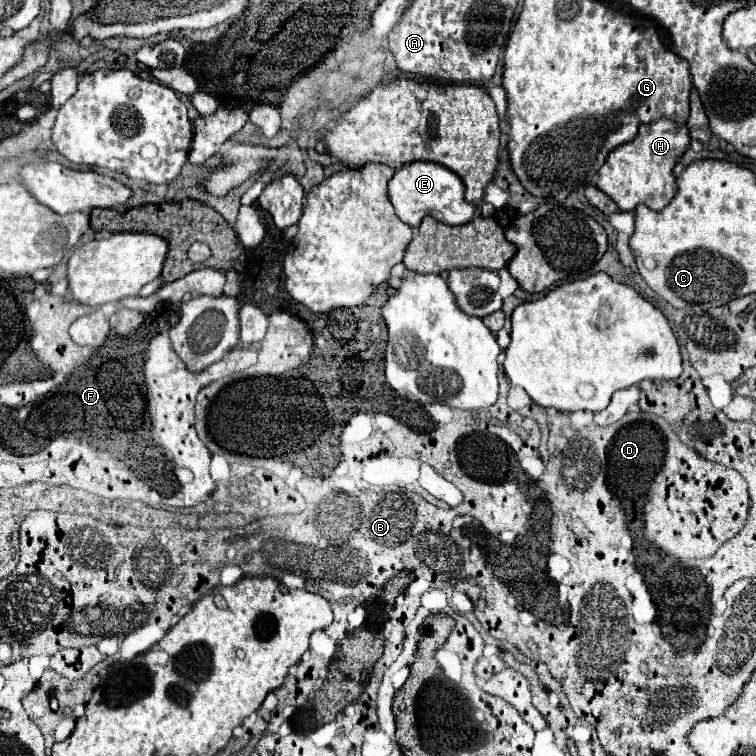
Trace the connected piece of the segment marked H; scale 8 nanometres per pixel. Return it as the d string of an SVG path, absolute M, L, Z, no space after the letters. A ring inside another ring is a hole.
M660 119L650 125L640 125L632 141L610 151L606 163L598 171L596 187L606 193L622 211L634 211L636 205L646 205L652 211L662 211L676 195L674 165L690 147L688 127L676 121Z

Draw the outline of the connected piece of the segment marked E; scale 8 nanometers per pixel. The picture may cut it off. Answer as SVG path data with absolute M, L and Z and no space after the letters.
M414 161L410 165L402 165L400 169L396 169L394 179L388 185L388 193L396 215L410 227L418 227L426 215L446 225L464 225L476 211L476 205L464 199L464 183L460 181L460 177L438 163Z

